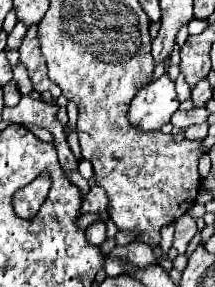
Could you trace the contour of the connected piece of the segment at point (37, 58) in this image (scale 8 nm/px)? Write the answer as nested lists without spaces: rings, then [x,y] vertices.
[[[31,26],[21,42],[21,48],[19,48],[19,54],[21,54],[21,64],[27,68],[29,72],[29,78],[33,82],[33,88],[37,92],[51,92],[53,100],[59,98],[61,90],[47,78],[47,68],[45,68],[45,58],[43,57],[40,44],[35,34],[35,28],[37,26]]]

